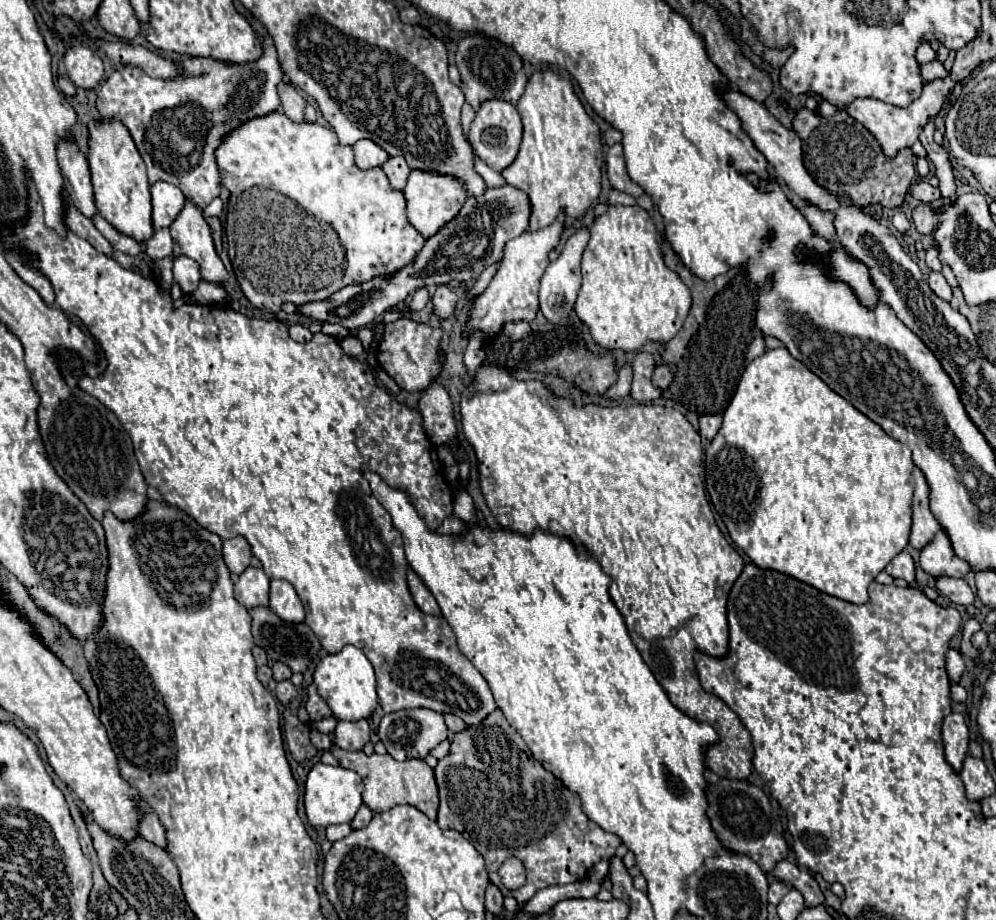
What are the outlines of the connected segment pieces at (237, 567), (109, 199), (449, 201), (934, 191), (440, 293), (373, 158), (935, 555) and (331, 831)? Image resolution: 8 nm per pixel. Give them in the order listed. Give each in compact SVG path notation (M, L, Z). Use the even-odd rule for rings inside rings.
M234 537L234 539L224 541L222 555L224 555L226 567L228 567L232 573L236 573L236 575L240 575L240 573L250 565L250 559L252 559L250 545L246 543L244 537Z
M120 121L90 123L88 163L98 213L120 233L136 239L138 243L146 243L154 235L150 185L146 177L146 165L130 137L130 131Z
M412 171L408 177L408 185L404 189L404 197L406 197L408 221L426 239L426 237L432 237L434 233L438 233L438 229L442 229L442 225L446 225L446 221L450 221L450 217L458 215L458 209L462 209L462 205L466 201L466 191L462 187L462 183L454 177L426 173L426 171Z
M922 181L922 183L914 183L912 185L912 197L918 199L920 203L932 203L936 199L940 199L940 189L932 187L930 183Z
M440 285L436 291L434 291L434 297L432 297L432 303L434 303L434 311L438 317L450 317L454 307L456 307L456 301L458 297L446 287L446 285Z
M362 139L358 141L354 147L354 159L356 165L366 171L366 169L374 169L374 167L382 167L388 161L388 153L384 149L380 149L374 141L370 139Z
M938 531L932 543L928 543L920 551L920 567L932 577L956 577L956 579L962 579L970 571L968 563L954 555L952 545L942 531Z
M342 823L342 825L330 825L330 827L326 829L326 839L328 839L330 843L334 843L334 841L340 841L342 837L350 835L350 831L352 831L352 827L346 825L346 823Z

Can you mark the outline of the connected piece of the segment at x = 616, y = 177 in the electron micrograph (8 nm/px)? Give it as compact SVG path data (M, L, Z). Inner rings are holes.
M616 143L608 149L606 153L606 175L610 181L612 189L618 189L622 193L628 193L632 197L640 197L644 191L630 181L628 173L626 173L626 165L624 165L624 155L622 155L622 145Z

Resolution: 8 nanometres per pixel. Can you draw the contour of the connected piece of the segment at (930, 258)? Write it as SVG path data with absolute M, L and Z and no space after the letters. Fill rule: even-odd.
M932 245L928 251L926 251L926 265L932 269L932 271L942 271L942 263L938 259L938 247Z

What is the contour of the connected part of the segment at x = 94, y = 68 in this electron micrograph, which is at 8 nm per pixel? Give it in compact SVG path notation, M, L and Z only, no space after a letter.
M70 47L64 55L68 77L76 87L94 89L104 79L104 63L90 47Z

